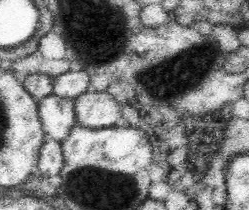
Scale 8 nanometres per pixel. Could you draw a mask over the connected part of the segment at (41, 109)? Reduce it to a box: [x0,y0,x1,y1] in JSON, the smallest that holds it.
[36,92,76,142]

